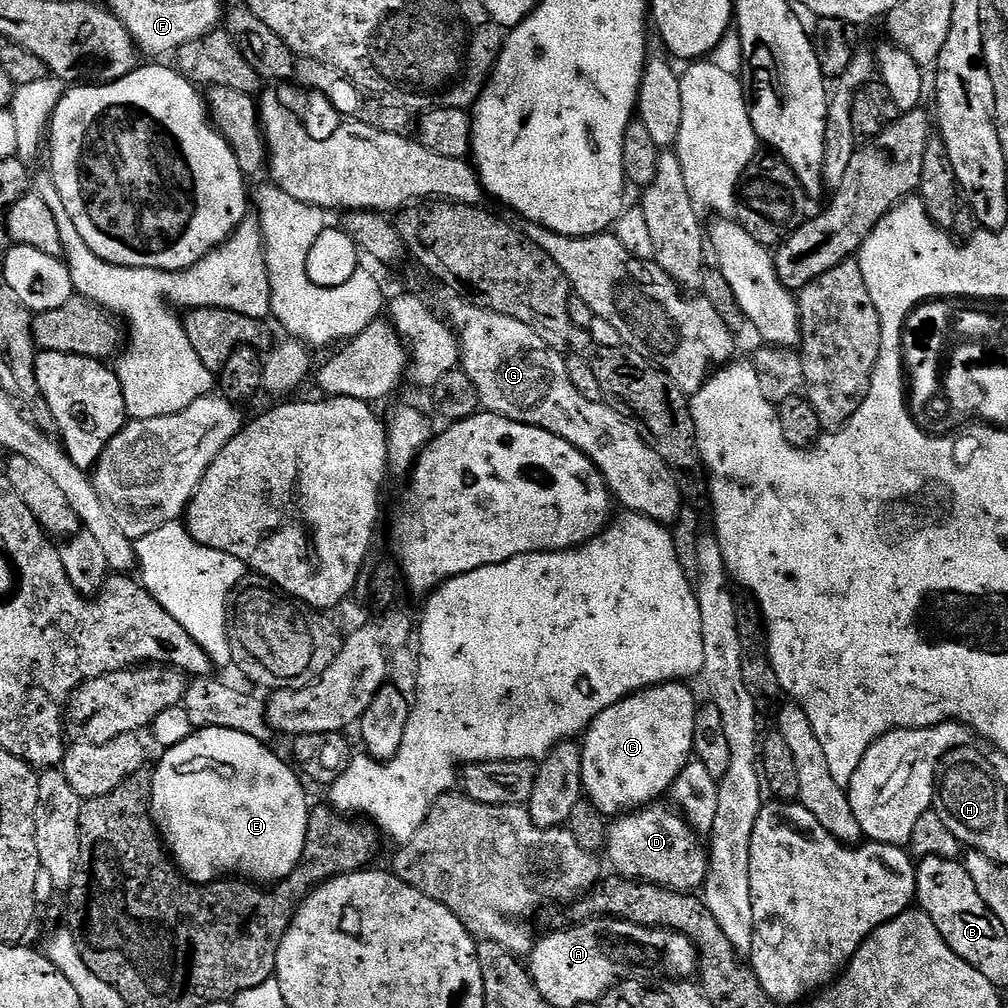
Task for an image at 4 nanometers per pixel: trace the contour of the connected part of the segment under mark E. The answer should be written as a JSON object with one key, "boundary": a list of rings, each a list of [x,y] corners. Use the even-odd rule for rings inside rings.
{"boundary":[[[202,728],[163,753],[152,776],[151,819],[176,867],[193,884],[214,884],[235,874],[268,886],[286,879],[298,866],[306,846],[310,803],[293,765],[283,764],[268,747],[236,728]]]}

